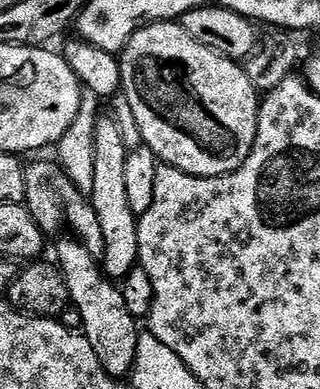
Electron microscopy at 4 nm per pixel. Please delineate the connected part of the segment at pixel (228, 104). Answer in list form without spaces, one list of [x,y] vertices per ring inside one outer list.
[[[157,22],[140,28],[130,38],[130,42],[124,48],[124,51],[119,53],[118,59],[123,84],[122,96],[128,99],[127,111],[138,126],[141,141],[156,155],[160,164],[169,164],[191,176],[225,176],[244,165],[250,150],[254,146],[254,138],[258,134],[261,97],[258,95],[256,87],[250,82],[250,78],[244,72],[243,67],[237,61],[202,46],[202,42],[194,42],[194,38],[190,38],[190,34],[186,34],[186,30],[179,22]]]

